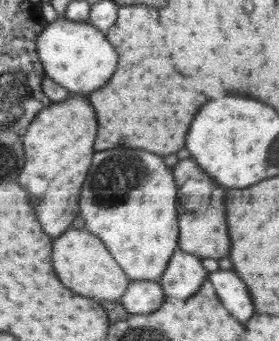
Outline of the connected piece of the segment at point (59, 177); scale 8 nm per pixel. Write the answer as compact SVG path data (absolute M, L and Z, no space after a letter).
M73 93L65 101L53 103L46 110L40 110L34 122L28 126L26 136L22 137L26 166L22 168L22 176L18 176L18 182L30 192L30 196L36 196L36 216L42 224L42 230L52 238L60 236L78 216L80 188L92 164L92 144L96 138L96 130L98 122L92 104L80 94Z

